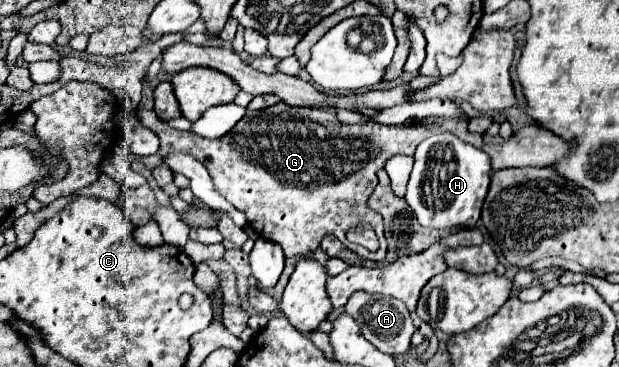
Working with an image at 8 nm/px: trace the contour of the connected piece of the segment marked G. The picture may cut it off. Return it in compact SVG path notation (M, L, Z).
M278 102L278 104L274 104L270 108L264 108L264 110L258 110L258 112L246 112L244 118L226 136L222 136L218 140L206 140L206 138L200 138L192 132L172 130L166 122L162 122L154 114L154 110L140 110L140 122L146 128L150 128L154 134L158 134L158 138L160 138L160 154L188 152L190 156L200 160L206 166L206 170L210 172L216 190L232 206L236 206L238 210L242 210L246 214L250 226L254 228L254 232L258 236L280 244L284 248L286 256L308 256L310 252L314 252L320 246L320 242L326 234L332 234L344 246L348 246L352 252L356 252L360 258L374 260L374 262L384 260L384 256L386 256L383 219L371 219L379 240L378 252L368 252L362 246L350 244L346 240L346 232L358 220L364 220L364 216L368 216L370 210L366 208L366 200L368 200L372 188L378 184L376 174L378 174L380 168L384 168L386 160L396 156L396 154L414 154L418 142L422 142L426 138L426 134L430 134L430 132L434 132L434 134L454 132L464 142L484 150L492 160L492 170L520 168L520 166L552 166L560 158L564 158L568 154L568 150L572 148L562 138L554 136L552 132L548 134L548 130L544 130L540 126L532 126L532 124L530 126L520 126L502 144L486 144L486 142L482 142L482 138L478 134L468 132L467 122L464 127L461 118L465 119L463 116L458 119L438 118L436 116L436 118L426 118L424 122L414 122L412 120L412 122L404 122L404 124L398 124L398 126L380 126L380 124L346 126L336 118L334 112L326 112L326 110L320 110L320 108L308 108L308 106L306 108L296 108L296 106L288 106L286 102Z

